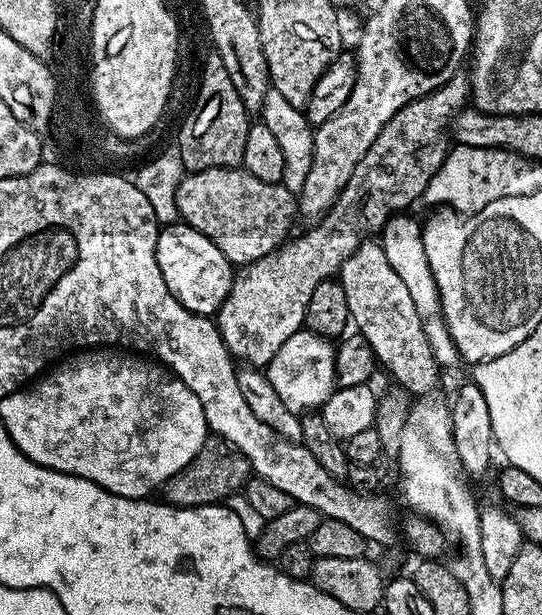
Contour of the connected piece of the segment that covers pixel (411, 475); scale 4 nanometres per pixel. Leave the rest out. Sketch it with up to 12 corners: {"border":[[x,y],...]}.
{"border":[[411,405],[396,457],[405,500],[447,535],[480,515],[449,405]]}

